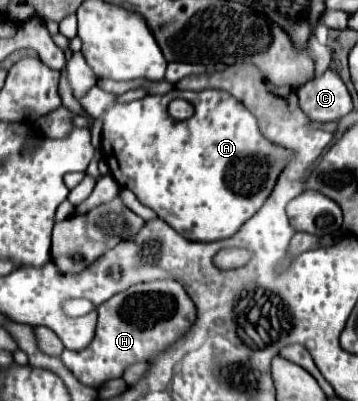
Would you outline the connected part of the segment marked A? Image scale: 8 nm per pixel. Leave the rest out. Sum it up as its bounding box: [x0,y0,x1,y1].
[81,87,295,241]

